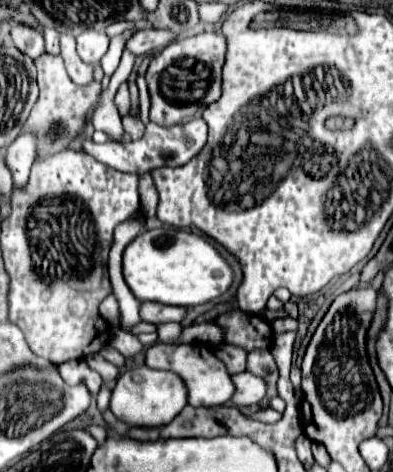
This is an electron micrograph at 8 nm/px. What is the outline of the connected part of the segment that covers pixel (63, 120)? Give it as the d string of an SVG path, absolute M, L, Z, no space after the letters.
M42 53L34 63L38 69L40 97L24 123L24 133L32 133L32 137L36 137L36 161L40 161L40 157L50 157L52 153L60 153L60 149L68 149L72 141L84 133L88 111L100 99L102 87L96 81L86 87L74 85L66 73L62 57Z

